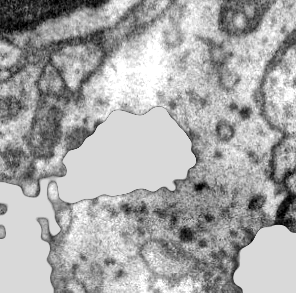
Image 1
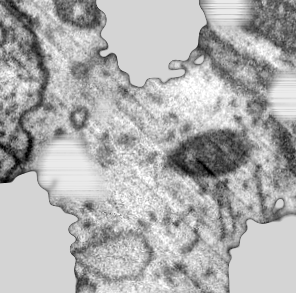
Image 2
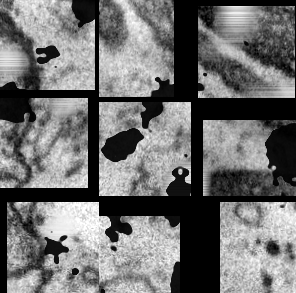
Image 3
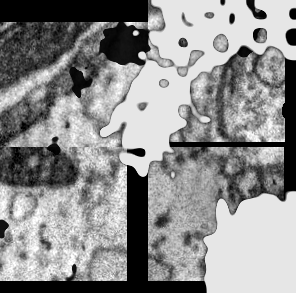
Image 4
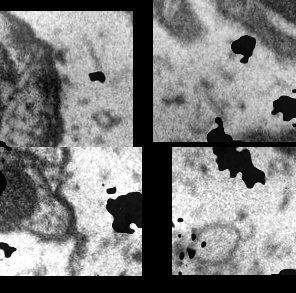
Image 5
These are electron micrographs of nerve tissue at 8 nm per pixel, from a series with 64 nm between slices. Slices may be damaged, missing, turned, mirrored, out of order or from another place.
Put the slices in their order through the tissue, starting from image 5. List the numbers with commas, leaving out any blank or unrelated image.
5, 3, 4, 2, 1

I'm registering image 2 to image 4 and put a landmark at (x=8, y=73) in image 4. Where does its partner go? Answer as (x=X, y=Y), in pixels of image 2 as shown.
(x=261, y=28)

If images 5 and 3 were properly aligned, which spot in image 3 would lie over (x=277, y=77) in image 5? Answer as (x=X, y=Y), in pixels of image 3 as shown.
(x=243, y=126)

